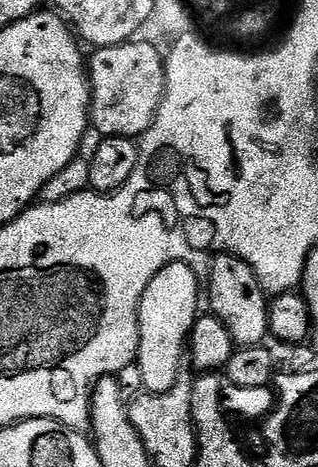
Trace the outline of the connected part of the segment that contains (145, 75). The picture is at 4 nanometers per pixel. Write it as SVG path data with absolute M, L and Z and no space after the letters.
M131 40L115 46L100 46L88 58L90 75L90 121L102 138L141 139L154 122L166 91L164 54L149 40Z

